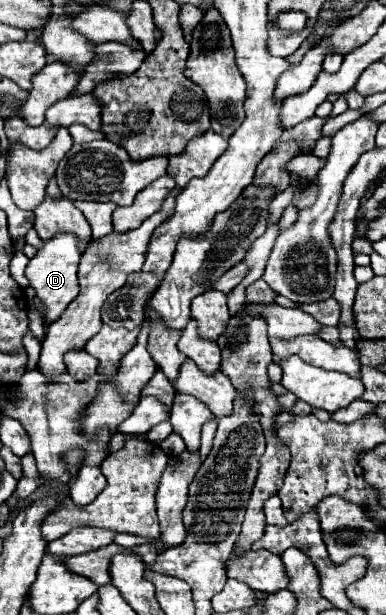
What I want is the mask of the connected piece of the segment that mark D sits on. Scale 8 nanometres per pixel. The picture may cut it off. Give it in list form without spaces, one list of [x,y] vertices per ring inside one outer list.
[[[57,234],[55,238],[47,240],[45,246],[37,250],[37,256],[31,258],[31,262],[27,264],[25,276],[29,280],[29,286],[35,290],[35,296],[39,298],[43,308],[47,308],[45,324],[55,322],[79,294],[79,284],[77,284],[79,260],[81,260],[81,252],[77,248],[77,238],[73,234]]]

